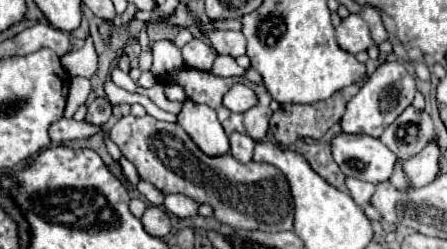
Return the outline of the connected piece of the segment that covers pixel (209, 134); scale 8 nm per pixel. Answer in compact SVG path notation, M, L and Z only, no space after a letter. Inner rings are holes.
M187 99L177 117L177 123L185 129L185 133L205 155L217 157L229 153L229 139L211 107L197 105Z

